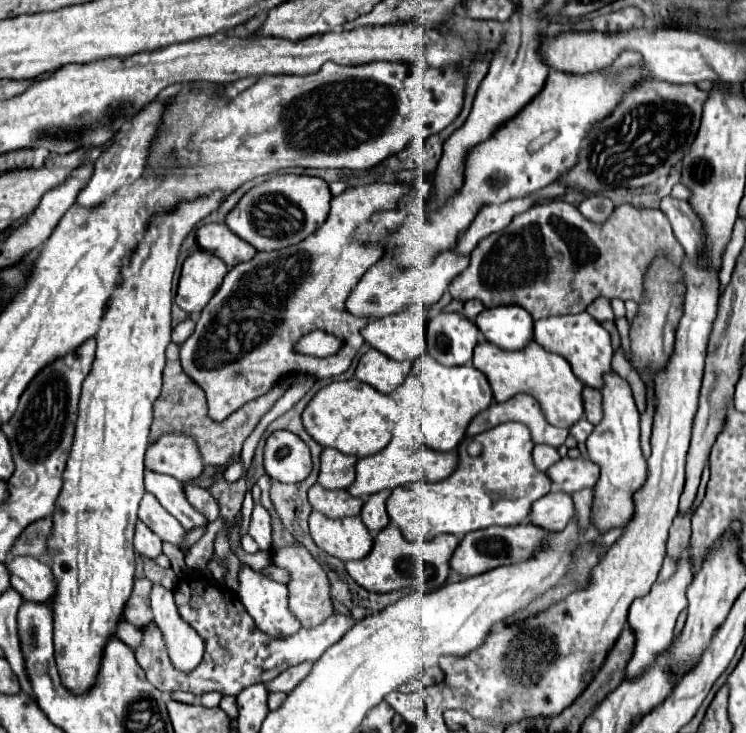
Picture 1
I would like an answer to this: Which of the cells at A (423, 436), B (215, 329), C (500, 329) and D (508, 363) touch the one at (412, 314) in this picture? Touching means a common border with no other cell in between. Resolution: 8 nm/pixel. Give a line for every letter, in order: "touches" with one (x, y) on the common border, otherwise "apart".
A: touches (419, 356)
B: touches (363, 327)
C: apart
D: apart

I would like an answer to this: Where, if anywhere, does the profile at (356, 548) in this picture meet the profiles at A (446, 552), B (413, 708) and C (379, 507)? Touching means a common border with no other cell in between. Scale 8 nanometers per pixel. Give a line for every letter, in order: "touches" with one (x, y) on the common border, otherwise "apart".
A: touches (369, 551)
B: apart
C: touches (365, 526)

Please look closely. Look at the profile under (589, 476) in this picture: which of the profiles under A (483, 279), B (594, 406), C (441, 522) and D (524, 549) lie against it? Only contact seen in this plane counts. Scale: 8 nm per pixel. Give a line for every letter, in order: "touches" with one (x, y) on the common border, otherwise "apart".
A: apart
B: apart
C: touches (549, 480)
D: apart

